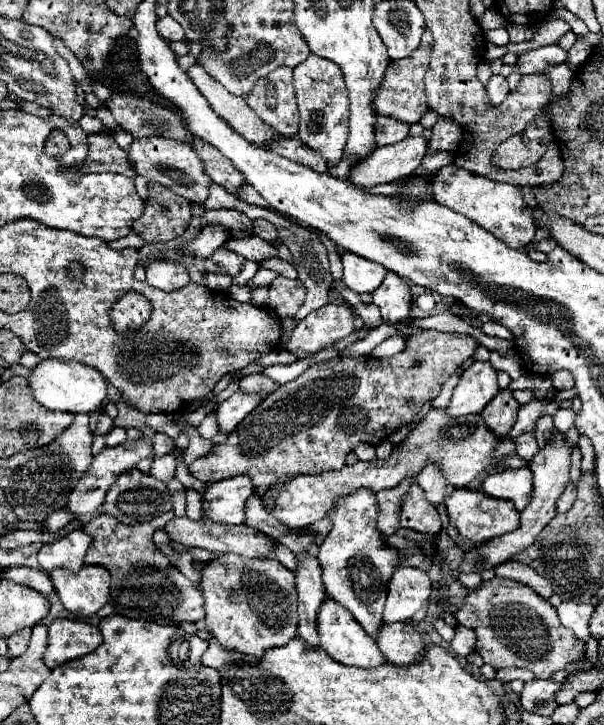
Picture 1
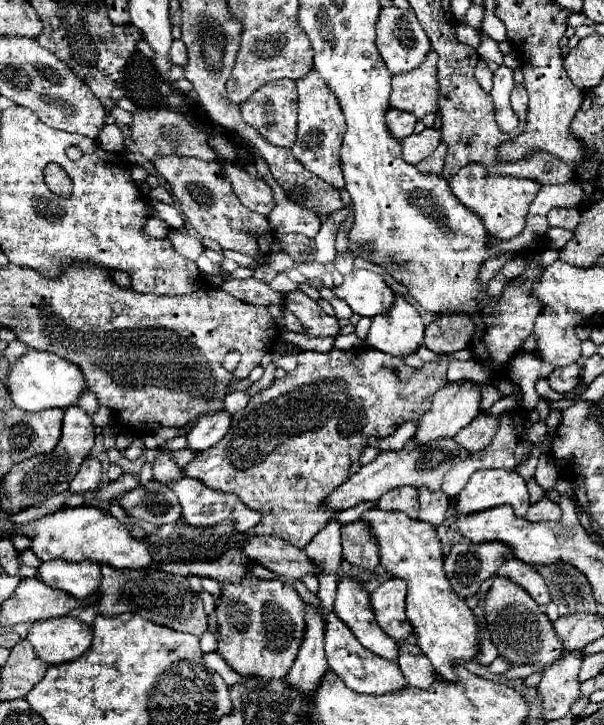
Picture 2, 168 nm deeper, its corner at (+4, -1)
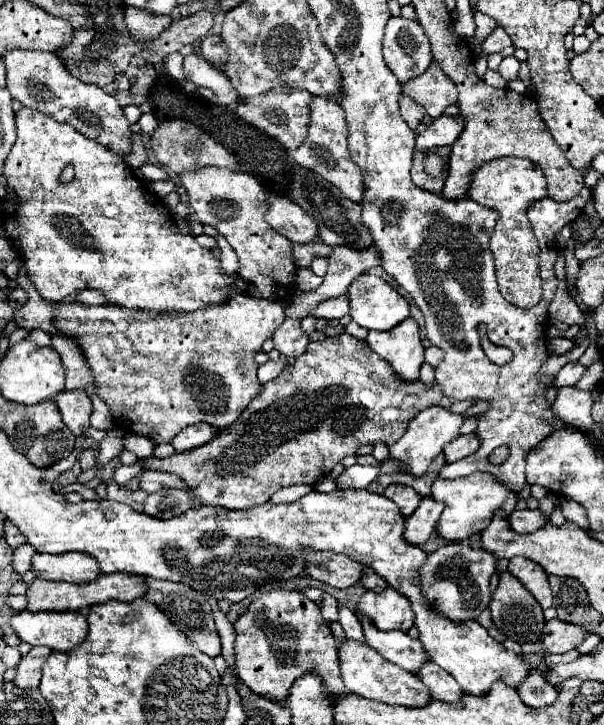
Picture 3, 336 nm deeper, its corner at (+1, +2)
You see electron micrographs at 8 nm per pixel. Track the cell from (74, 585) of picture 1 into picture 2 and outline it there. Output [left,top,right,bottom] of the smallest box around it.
[39,561,101,601]

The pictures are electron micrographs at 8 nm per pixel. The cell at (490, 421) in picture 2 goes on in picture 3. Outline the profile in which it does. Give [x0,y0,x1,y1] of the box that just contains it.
[442,434,480,464]

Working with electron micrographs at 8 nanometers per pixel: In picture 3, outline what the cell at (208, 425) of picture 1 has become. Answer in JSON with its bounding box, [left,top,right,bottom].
[112,462,143,485]

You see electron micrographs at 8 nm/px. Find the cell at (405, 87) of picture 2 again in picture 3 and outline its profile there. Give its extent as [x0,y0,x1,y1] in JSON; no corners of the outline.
[402,62,458,118]

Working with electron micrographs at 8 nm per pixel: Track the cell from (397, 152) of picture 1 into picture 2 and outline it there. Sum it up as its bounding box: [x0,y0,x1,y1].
[401,129,441,165]

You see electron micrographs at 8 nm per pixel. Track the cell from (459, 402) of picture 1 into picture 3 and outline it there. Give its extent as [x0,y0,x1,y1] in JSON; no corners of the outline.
[388,406,464,476]

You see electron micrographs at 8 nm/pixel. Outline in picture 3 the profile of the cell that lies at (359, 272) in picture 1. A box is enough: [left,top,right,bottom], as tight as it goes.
[348,274,410,332]

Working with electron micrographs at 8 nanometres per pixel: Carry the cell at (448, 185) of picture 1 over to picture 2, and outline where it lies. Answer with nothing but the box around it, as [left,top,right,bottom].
[449,163,541,241]

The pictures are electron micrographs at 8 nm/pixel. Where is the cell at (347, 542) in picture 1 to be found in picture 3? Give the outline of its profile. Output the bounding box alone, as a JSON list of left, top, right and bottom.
[360,620,428,674]

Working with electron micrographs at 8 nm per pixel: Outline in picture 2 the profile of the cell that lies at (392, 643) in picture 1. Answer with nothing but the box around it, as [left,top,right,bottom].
[397,643,435,689]

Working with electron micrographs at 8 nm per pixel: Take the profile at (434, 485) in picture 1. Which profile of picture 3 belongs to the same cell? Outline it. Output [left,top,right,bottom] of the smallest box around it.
[404,496,444,546]

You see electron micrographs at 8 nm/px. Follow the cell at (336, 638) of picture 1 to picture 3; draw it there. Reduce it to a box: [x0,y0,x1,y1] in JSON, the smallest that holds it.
[340,640,432,708]

